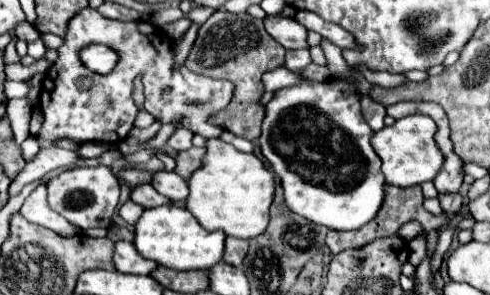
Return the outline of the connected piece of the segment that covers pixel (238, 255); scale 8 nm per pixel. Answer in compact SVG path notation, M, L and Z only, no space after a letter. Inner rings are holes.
M227 237L223 261L229 263L229 265L241 267L245 257L247 257L247 241L245 239L235 239L235 237Z

